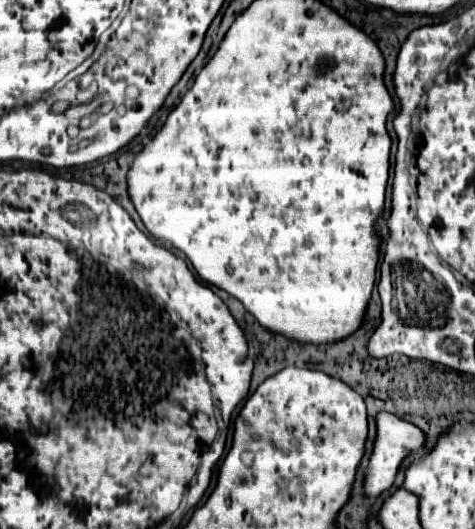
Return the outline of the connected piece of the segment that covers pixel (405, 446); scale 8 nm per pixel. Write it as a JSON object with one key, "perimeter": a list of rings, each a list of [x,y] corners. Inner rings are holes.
{"perimeter":[[[388,412],[378,414],[376,428],[378,428],[378,436],[376,436],[376,442],[374,442],[374,452],[372,452],[372,458],[370,458],[370,466],[366,468],[366,482],[364,482],[364,490],[366,490],[368,496],[380,496],[382,492],[390,490],[404,458],[410,456],[412,452],[422,450],[424,440],[426,440],[426,434],[418,426],[414,426],[414,424],[394,416],[394,414],[388,414]]]}

